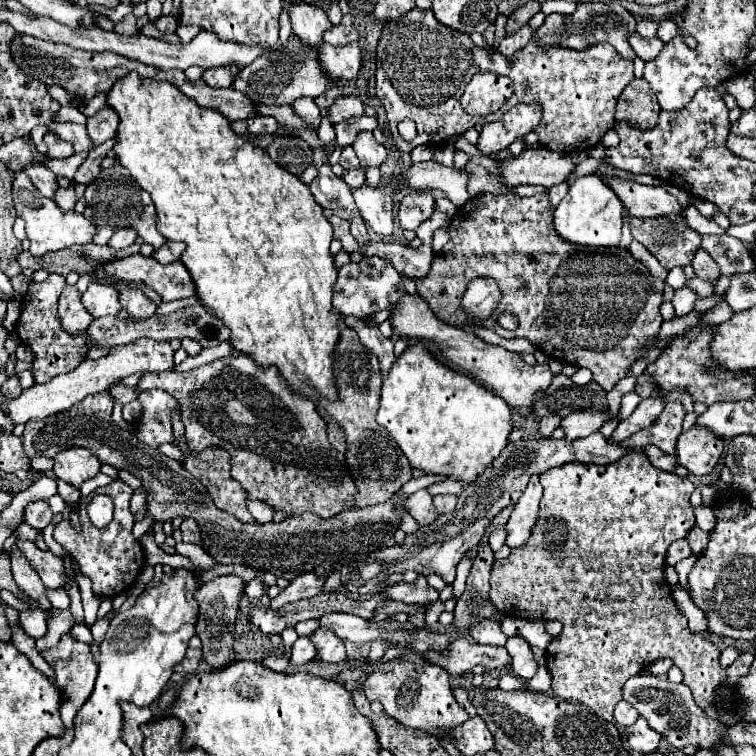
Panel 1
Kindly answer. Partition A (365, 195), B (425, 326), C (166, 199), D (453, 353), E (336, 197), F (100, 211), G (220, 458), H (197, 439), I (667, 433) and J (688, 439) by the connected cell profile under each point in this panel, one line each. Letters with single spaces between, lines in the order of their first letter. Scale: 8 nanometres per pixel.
A
B D
C
E
F
G
H
I
J

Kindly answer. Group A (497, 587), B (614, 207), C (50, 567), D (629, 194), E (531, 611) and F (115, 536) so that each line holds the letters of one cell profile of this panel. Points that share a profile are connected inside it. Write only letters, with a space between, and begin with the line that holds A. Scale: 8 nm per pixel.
A E
B
C
D
F

